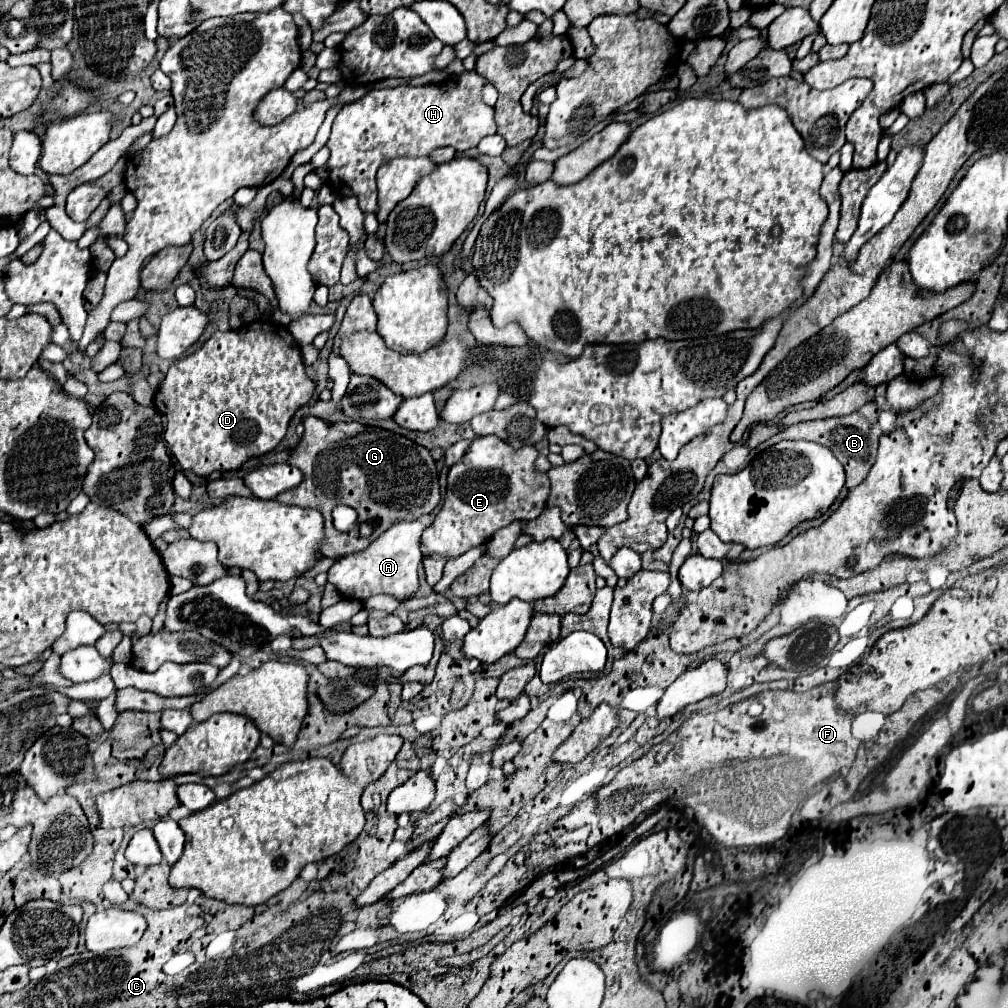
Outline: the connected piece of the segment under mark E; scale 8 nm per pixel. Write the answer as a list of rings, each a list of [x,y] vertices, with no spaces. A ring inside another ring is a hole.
[[[488,435],[476,437],[470,443],[468,453],[464,453],[464,457],[450,467],[444,505],[422,535],[422,541],[430,551],[444,555],[438,561],[422,561],[426,581],[430,585],[440,581],[446,559],[458,557],[476,545],[488,543],[498,529],[510,525],[512,521],[530,521],[542,513],[550,495],[550,479],[546,473],[536,471],[536,457],[538,451],[534,445],[512,449],[508,443],[500,441],[500,437]]]

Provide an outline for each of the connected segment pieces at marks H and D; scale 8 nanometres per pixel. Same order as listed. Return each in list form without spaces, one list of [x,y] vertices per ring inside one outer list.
[[[464,71],[462,75],[452,75],[442,85],[422,85],[422,87],[394,87],[394,89],[372,89],[362,99],[344,105],[332,125],[332,135],[326,147],[332,151],[328,167],[328,185],[340,195],[356,195],[358,205],[364,213],[376,213],[376,171],[382,163],[394,157],[420,157],[430,155],[438,147],[454,147],[464,153],[480,143],[482,137],[496,133],[494,109],[482,101],[482,87],[486,79],[476,71]]]
[[[256,319],[232,331],[216,331],[196,353],[176,359],[156,391],[154,407],[166,415],[166,445],[180,467],[208,477],[212,471],[238,469],[252,457],[272,451],[286,435],[294,413],[314,395],[314,383],[304,373],[302,353],[286,325]]]

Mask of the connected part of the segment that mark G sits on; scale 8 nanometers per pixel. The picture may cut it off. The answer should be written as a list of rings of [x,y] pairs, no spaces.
[[[306,417],[304,419],[304,435],[300,437],[300,443],[292,449],[290,465],[296,465],[300,471],[304,471],[304,481],[296,489],[288,489],[288,493],[280,493],[276,501],[284,505],[298,505],[298,507],[310,507],[318,509],[324,515],[324,541],[320,543],[320,553],[332,559],[338,559],[348,553],[362,551],[372,539],[364,539],[358,535],[358,527],[350,529],[346,533],[334,529],[332,525],[332,509],[340,503],[350,505],[358,513],[358,525],[370,523],[374,527],[374,539],[384,533],[392,523],[396,521],[414,521],[420,515],[432,513],[432,509],[440,501],[440,487],[438,487],[438,473],[436,463],[430,455],[430,451],[422,445],[412,443],[410,439],[396,435],[392,431],[362,425],[358,421],[338,421],[332,425],[326,425],[318,417]]]

